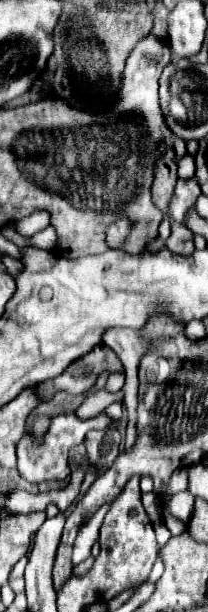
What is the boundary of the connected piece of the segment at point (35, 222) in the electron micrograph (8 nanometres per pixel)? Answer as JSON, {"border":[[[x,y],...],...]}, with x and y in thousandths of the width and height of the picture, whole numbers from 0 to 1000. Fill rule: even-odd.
{"border":[[[173,345],[77,363],[77,377],[115,387],[149,387],[221,371],[231,371],[231,351],[212,345]]]}

